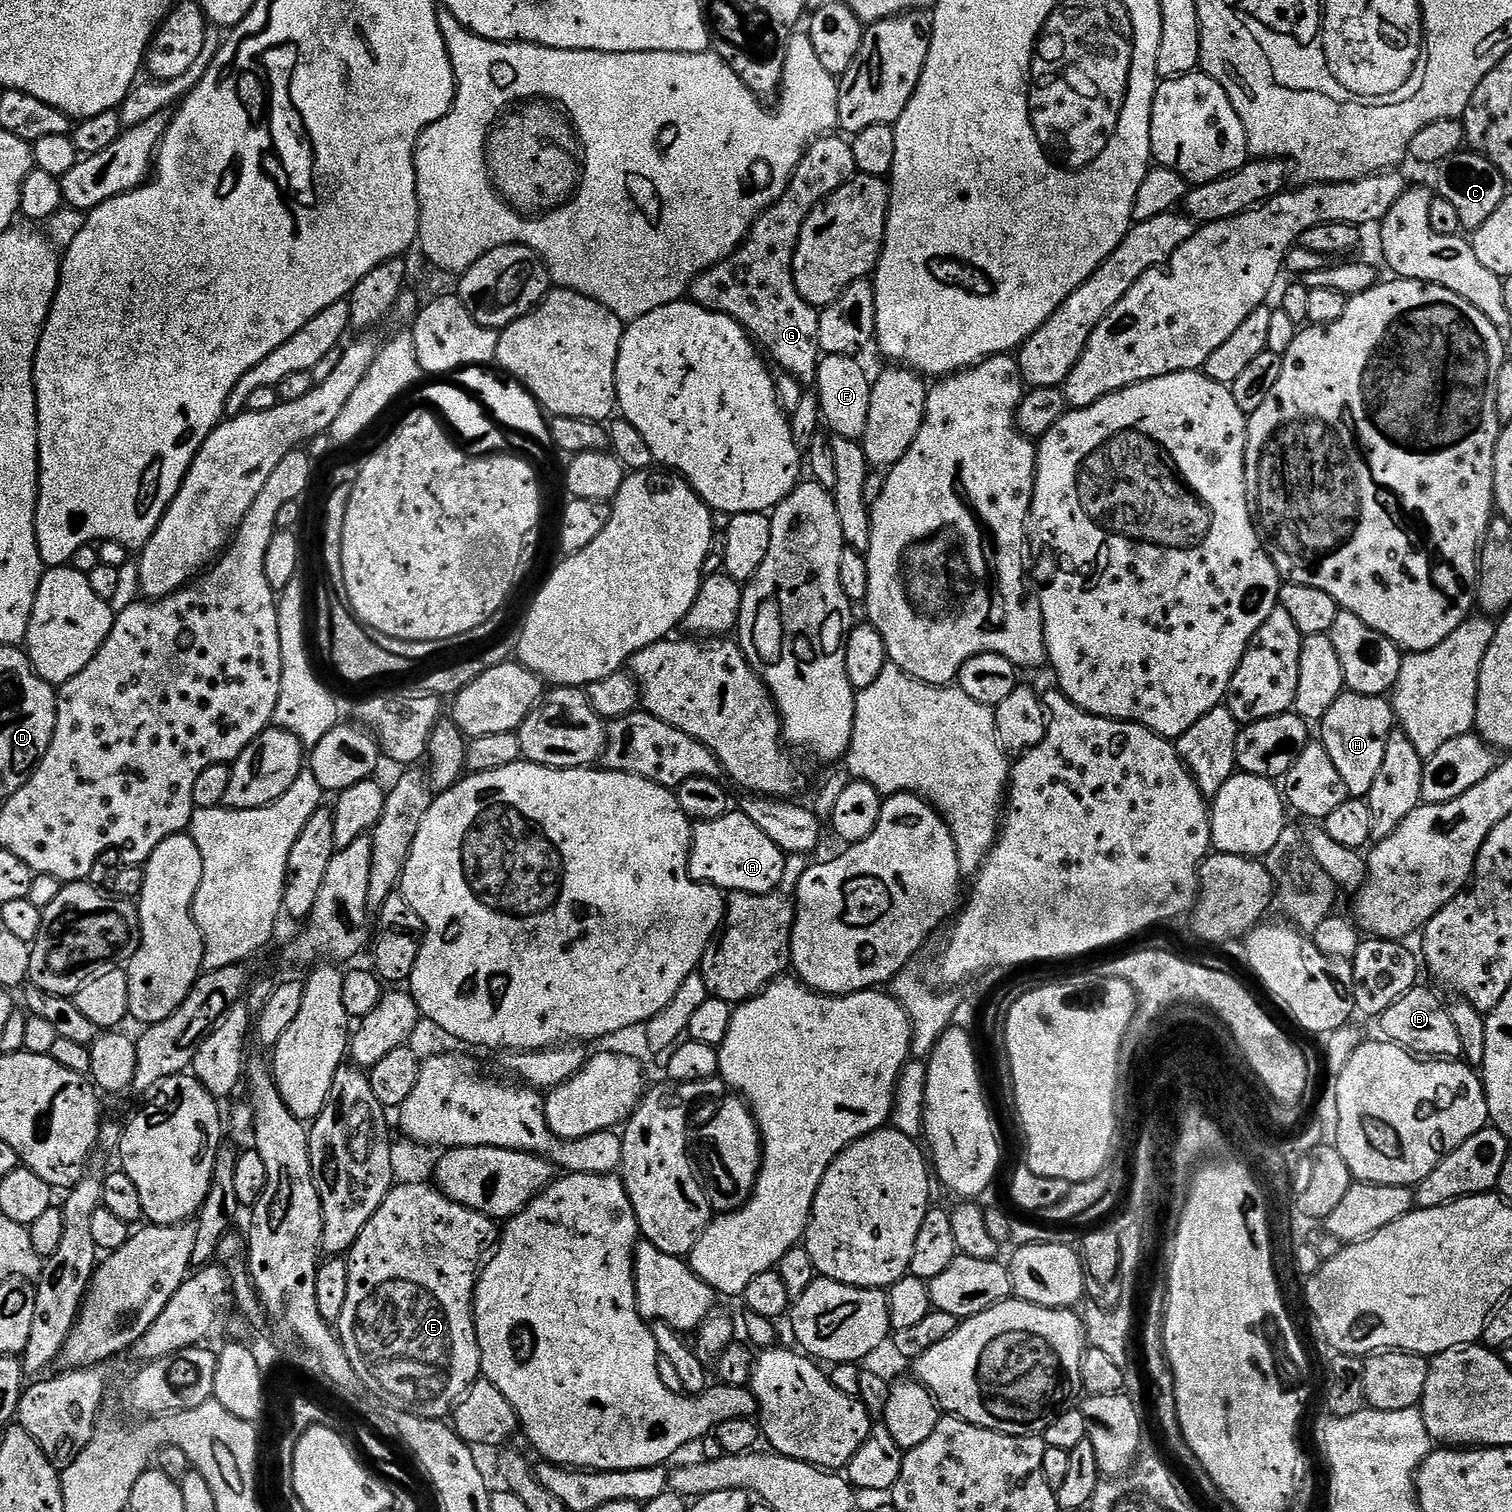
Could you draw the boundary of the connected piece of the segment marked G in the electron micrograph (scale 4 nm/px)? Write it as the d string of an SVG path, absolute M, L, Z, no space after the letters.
M840 134L821 136L805 150L802 162L798 162L792 180L786 186L782 198L778 198L778 202L770 205L757 218L744 243L737 248L734 254L730 254L725 260L718 262L710 270L706 270L701 276L696 277L690 285L690 299L693 304L702 306L711 312L721 312L737 320L753 341L763 349L767 359L773 365L777 364L780 372L790 373L795 380L805 386L815 385L816 371L822 359L818 342L820 312L811 308L802 298L802 294L798 294L798 286L794 282L792 273L794 254L806 218L810 218L810 214L819 204L830 199L855 175L857 175L857 170L851 143Z

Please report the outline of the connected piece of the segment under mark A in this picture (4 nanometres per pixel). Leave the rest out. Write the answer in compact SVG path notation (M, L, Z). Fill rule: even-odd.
M730 810L722 818L702 820L693 827L688 873L699 884L712 884L728 894L766 894L776 892L784 884L785 857L786 853L774 846L774 842L770 842L744 812Z

